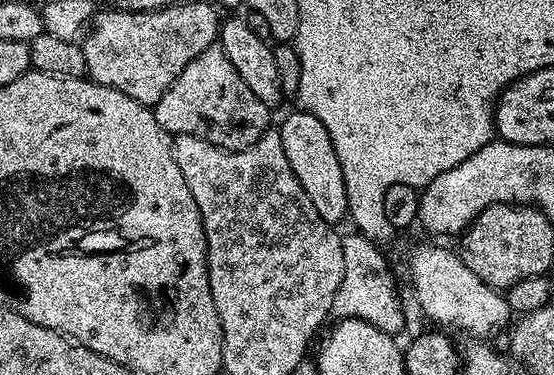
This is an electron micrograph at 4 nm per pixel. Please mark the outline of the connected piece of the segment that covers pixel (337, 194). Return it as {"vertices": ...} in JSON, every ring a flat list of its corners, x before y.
{"vertices":[[294,111,277,129,281,139,281,147,285,147,285,159,289,159,289,167,293,167,293,175,301,183,305,195,317,207,317,215,325,219,328,225,338,226,338,221,348,216,347,192,345,191,345,175,341,175,341,163,337,159,337,151,333,151,333,139,329,139,329,131,325,131,325,123,317,119,317,115,309,115,302,111]]}

